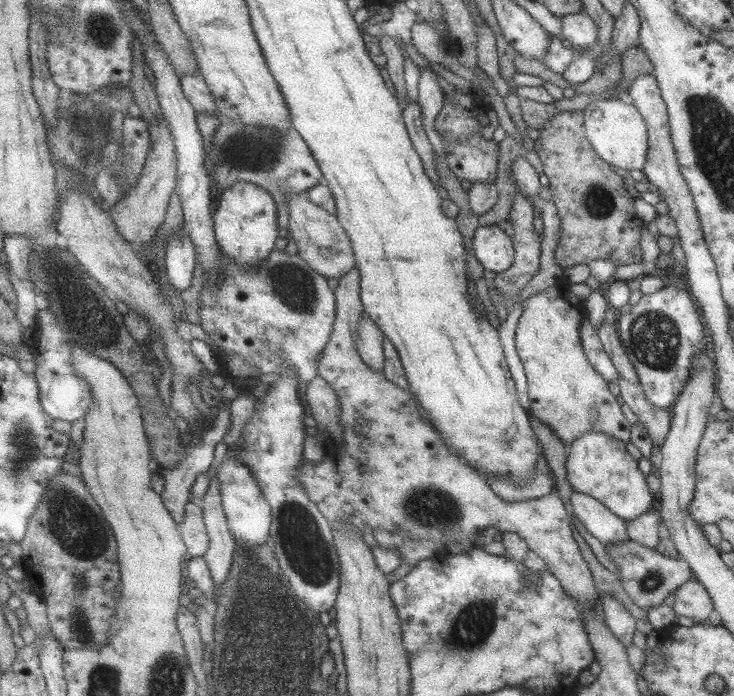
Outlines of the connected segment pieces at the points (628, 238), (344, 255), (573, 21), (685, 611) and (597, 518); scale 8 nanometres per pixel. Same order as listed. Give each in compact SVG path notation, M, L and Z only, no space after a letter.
M561 111L555 117L549 119L543 129L539 129L539 139L534 141L534 151L536 152L539 160L542 162L542 172L549 179L548 189L551 191L552 198L551 200L554 202L556 206L556 213L560 222L560 237L558 238L557 247L554 250L554 262L559 266L562 270L565 268L570 268L579 264L587 264L591 260L601 259L611 261L611 263L615 263L615 265L630 265L634 263L639 263L642 260L641 257L641 249L639 249L639 236L641 236L641 228L645 224L642 220L637 218L635 214L633 203L634 199L627 193L622 176L617 175L613 169L611 169L611 165L608 162L605 162L596 152L593 150L591 144L585 137L585 132L583 129L583 118L582 111Z
M307 192L293 193L288 198L290 208L289 238L299 247L299 254L309 265L323 273L327 278L343 278L356 266L356 254L346 228L341 224L338 215L331 214L322 206L315 204Z
M584 12L561 18L561 37L574 49L591 48L597 42L597 26Z
M694 578L681 584L674 596L673 611L677 616L691 618L693 623L706 621L709 612L714 610L708 593Z
M573 491L569 503L579 523L604 547L628 540L626 522L604 508L595 498Z

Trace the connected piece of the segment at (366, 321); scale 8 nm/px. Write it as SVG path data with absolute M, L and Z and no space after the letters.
M364 312L358 328L359 352L362 359L378 374L384 369L384 356L382 353L382 332L375 326L375 322Z

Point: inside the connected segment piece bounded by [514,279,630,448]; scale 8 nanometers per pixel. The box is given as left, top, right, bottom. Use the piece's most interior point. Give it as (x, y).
(565, 393)

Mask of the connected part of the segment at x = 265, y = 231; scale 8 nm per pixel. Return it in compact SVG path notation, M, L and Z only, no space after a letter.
M246 180L232 184L220 194L220 201L214 214L214 225L223 252L235 258L235 262L241 265L243 270L251 270L263 264L269 258L269 253L276 248L279 222L275 198L260 184Z

